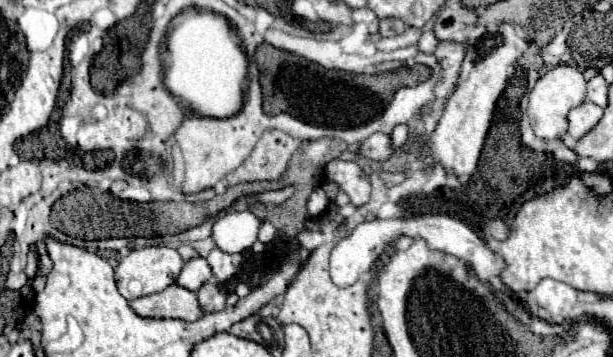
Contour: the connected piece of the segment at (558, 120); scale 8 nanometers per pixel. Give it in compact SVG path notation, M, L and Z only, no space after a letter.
M558 64L550 68L544 76L540 76L540 80L536 82L536 86L528 96L528 118L536 136L544 140L560 138L568 130L568 120L566 120L568 110L582 104L584 96L586 96L586 80L576 66Z

